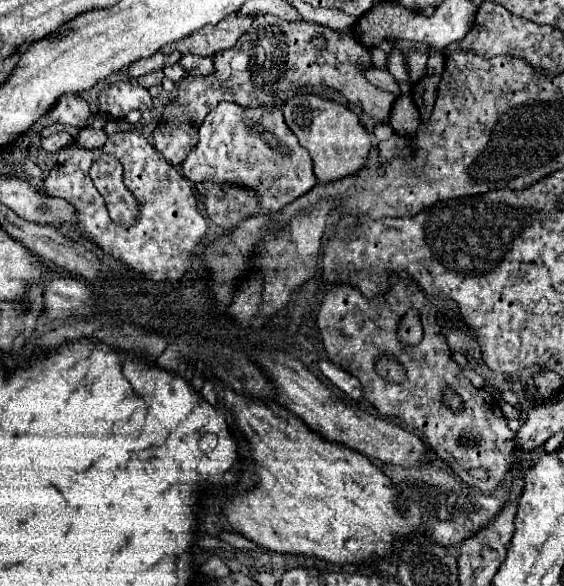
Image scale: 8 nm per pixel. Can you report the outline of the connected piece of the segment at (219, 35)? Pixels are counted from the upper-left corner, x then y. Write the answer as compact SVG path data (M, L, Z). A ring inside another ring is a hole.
M226 16L216 26L204 26L190 36L184 36L170 46L164 46L160 52L180 52L180 54L194 54L194 56L214 56L216 52L230 50L236 40L250 28L250 16Z

